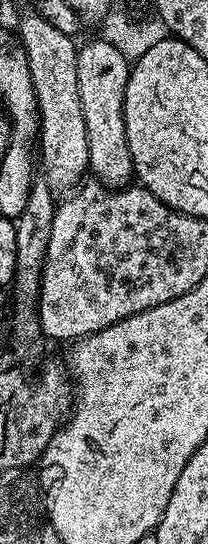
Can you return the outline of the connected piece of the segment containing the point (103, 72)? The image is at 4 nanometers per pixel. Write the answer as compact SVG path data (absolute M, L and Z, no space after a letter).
M102 38L82 45L77 54L77 91L81 94L81 110L85 114L85 130L89 138L89 172L107 188L128 187L135 176L129 142L125 138L125 86L131 77L132 65L120 50Z

